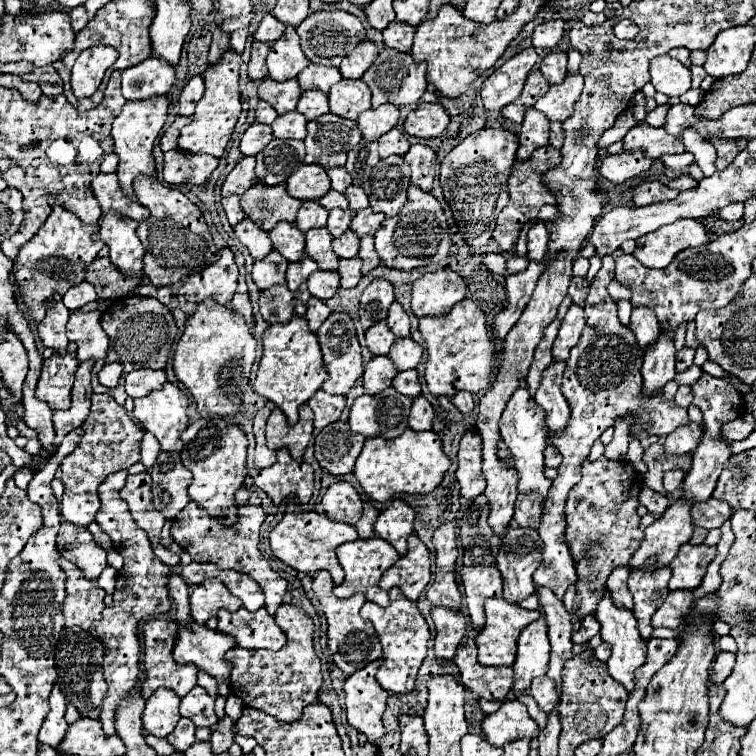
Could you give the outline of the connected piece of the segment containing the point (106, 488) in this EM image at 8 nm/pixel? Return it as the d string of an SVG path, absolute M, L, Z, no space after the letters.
M117 471L109 475L105 483L101 483L99 487L101 509L95 515L95 521L99 523L99 527L111 537L113 547L125 559L125 565L117 577L117 587L113 593L113 607L103 609L103 619L93 623L93 631L101 637L105 649L109 651L103 659L103 677L107 681L107 693L105 693L103 709L99 715L99 721L103 723L105 733L115 733L117 703L129 693L133 683L137 683L139 655L141 655L139 623L153 617L151 613L159 613L159 609L161 613L167 613L171 609L171 599L169 599L169 589L167 589L167 577L171 575L171 567L167 567L155 557L149 537L145 535L141 527L137 527L137 523L131 517L131 511L127 509L127 503L119 497L119 489L123 487L127 475L129 475L127 471Z

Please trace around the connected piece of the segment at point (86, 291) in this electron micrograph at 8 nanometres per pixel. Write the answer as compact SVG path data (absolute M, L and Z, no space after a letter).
M87 281L71 287L63 295L63 303L65 303L65 307L69 307L69 311L77 311L77 309L81 309L83 305L87 305L91 301L97 301L97 293L95 293L93 285L87 283Z

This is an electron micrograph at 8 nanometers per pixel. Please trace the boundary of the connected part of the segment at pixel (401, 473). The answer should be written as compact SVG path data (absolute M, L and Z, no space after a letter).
M405 429L403 435L399 435L393 441L373 437L367 439L363 445L361 455L357 457L355 463L355 477L361 485L361 489L379 503L389 501L397 493L421 493L427 495L431 493L441 481L445 471L449 469L451 461L441 449L441 439L433 431L425 433L413 433L411 429Z

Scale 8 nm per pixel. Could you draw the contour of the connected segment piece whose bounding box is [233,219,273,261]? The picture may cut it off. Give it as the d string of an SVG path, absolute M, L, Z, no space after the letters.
M243 219L241 223L237 223L233 231L235 231L237 239L249 249L249 253L255 261L261 261L273 249L271 241L269 241L269 233L265 233L255 223L251 223L251 219Z

